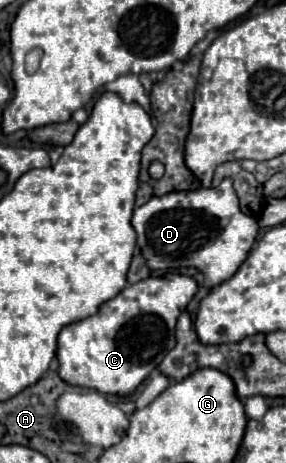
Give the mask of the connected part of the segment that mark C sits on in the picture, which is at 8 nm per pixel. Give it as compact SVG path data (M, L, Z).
M185 275L149 277L135 285L127 285L115 299L101 305L97 315L91 315L83 321L71 323L61 329L57 337L59 377L69 385L95 389L99 393L111 393L121 397L131 395L137 389L137 385L153 369L157 369L163 357L175 347L175 323L195 293L197 293L197 283Z

